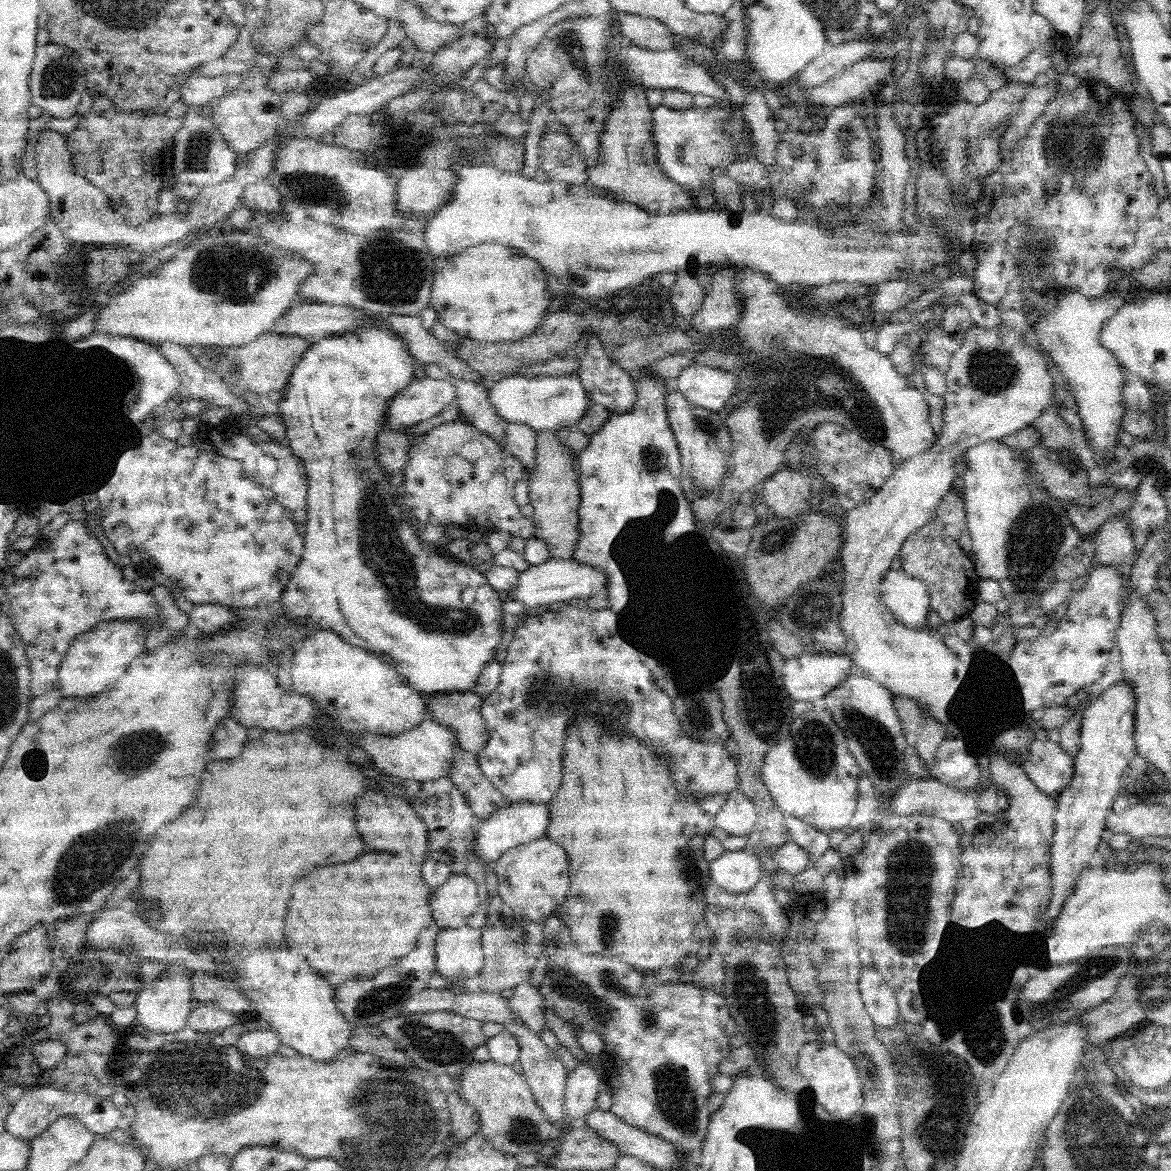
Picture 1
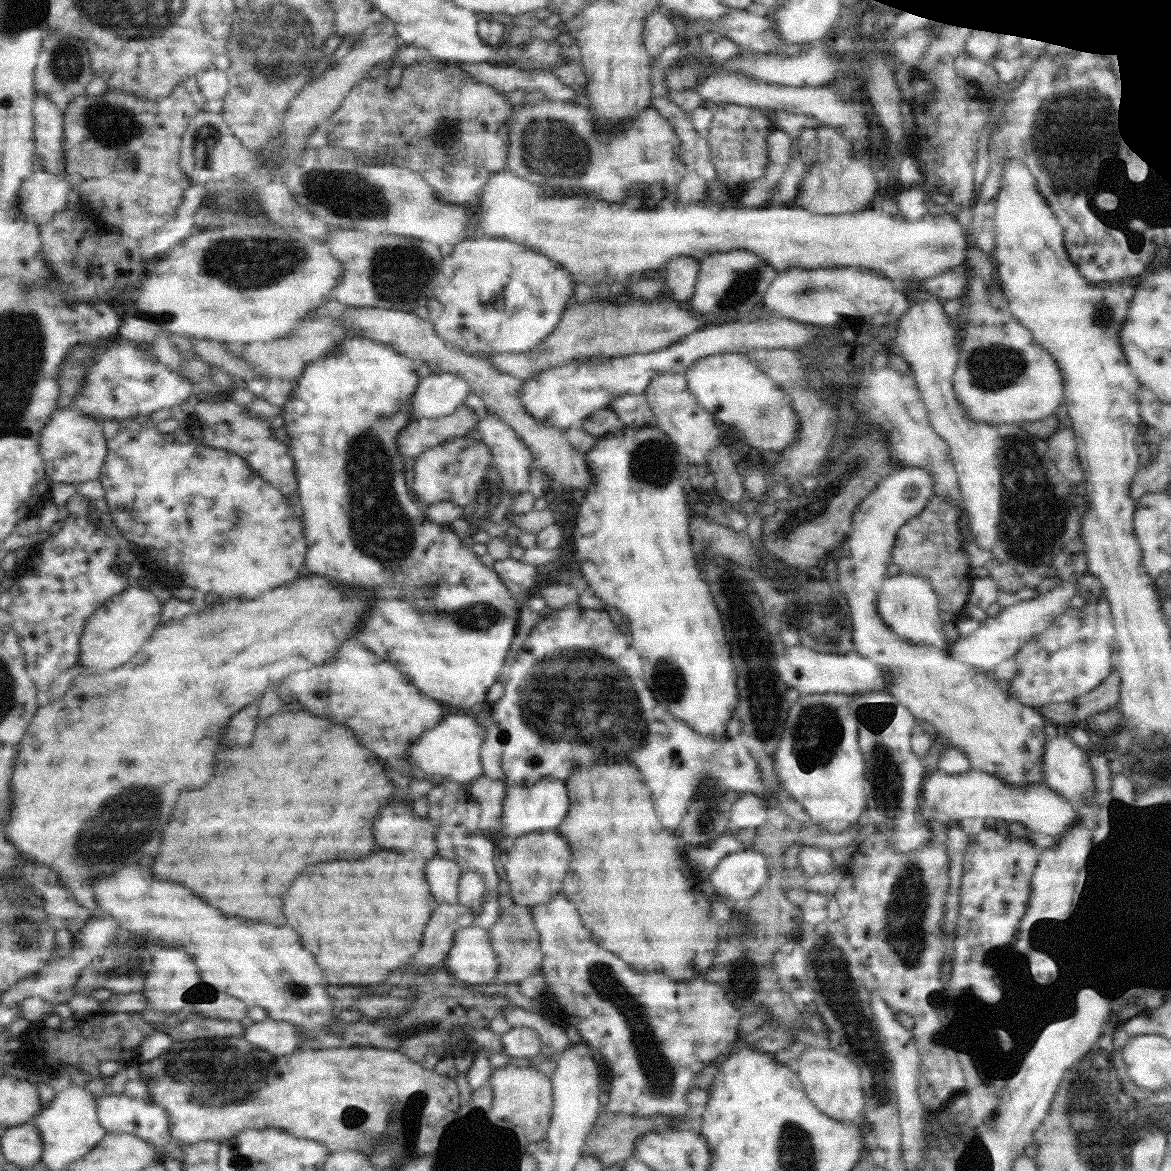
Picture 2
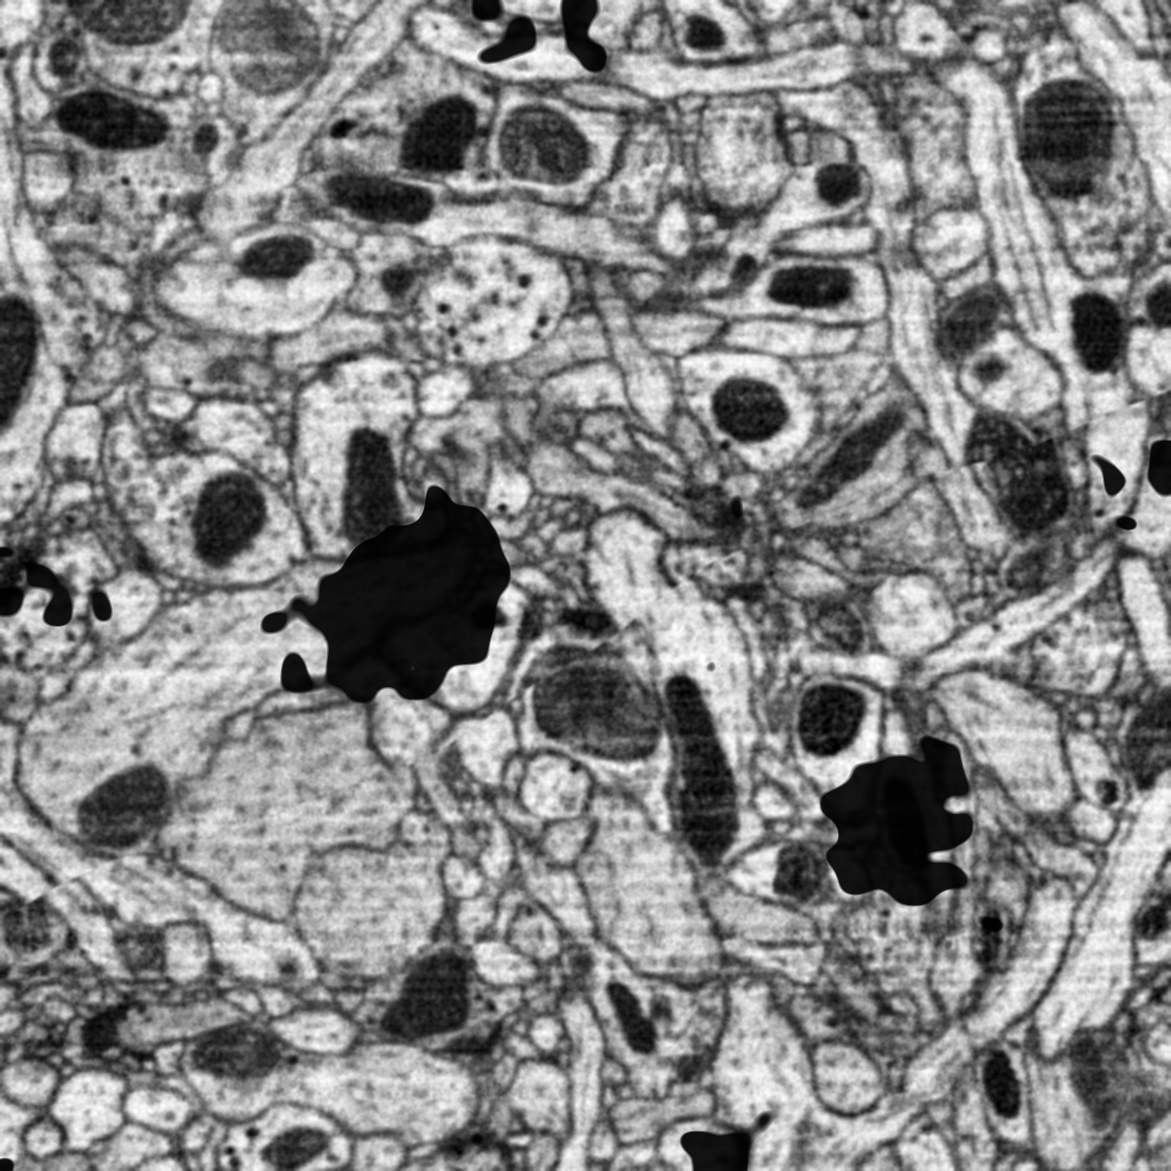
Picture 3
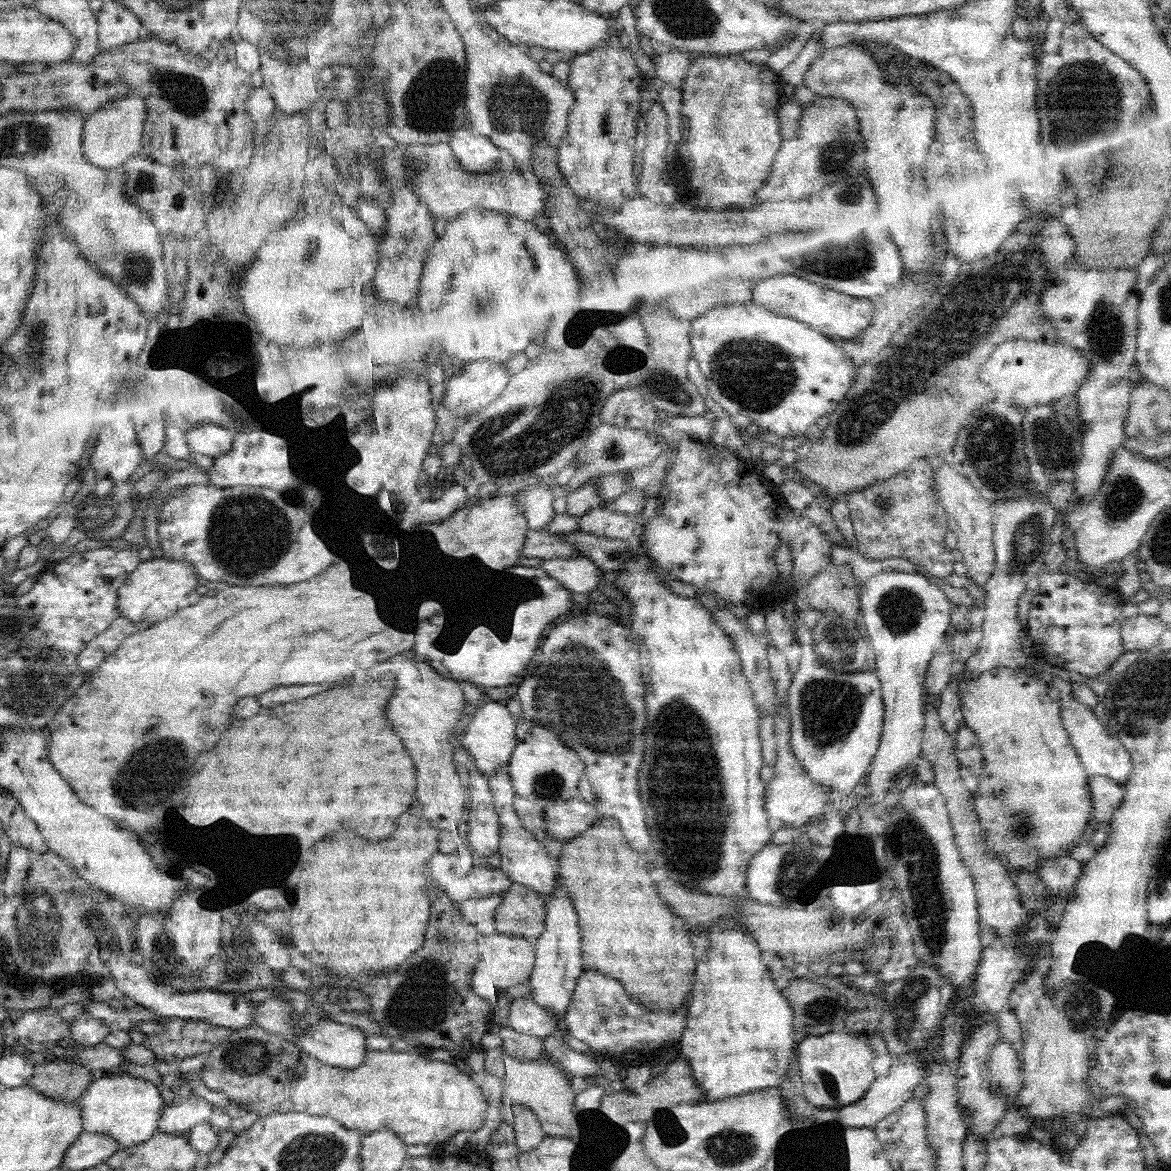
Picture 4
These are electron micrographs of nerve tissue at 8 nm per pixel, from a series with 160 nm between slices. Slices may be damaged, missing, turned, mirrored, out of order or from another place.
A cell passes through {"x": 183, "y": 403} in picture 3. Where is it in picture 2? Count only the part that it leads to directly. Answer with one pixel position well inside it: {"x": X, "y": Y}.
{"x": 123, "y": 384}

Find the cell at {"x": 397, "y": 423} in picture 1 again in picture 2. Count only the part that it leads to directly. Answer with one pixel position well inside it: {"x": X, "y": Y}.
{"x": 439, "y": 395}

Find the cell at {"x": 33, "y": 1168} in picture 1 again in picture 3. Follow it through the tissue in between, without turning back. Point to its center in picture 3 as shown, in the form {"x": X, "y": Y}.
{"x": 90, "y": 1106}

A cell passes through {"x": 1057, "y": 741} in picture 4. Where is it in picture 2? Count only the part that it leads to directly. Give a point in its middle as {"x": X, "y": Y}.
{"x": 1000, "y": 736}

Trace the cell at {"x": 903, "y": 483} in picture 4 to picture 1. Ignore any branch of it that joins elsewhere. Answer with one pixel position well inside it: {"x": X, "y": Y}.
{"x": 933, "y": 553}

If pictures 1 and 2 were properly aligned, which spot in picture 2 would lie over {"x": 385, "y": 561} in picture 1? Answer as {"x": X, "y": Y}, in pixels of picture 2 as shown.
{"x": 385, "y": 561}

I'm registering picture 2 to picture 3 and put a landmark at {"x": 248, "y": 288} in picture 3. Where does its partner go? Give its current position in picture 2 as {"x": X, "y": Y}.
{"x": 257, "y": 284}

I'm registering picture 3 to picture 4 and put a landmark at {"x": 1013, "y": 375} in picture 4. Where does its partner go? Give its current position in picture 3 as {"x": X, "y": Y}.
{"x": 1008, "y": 377}

